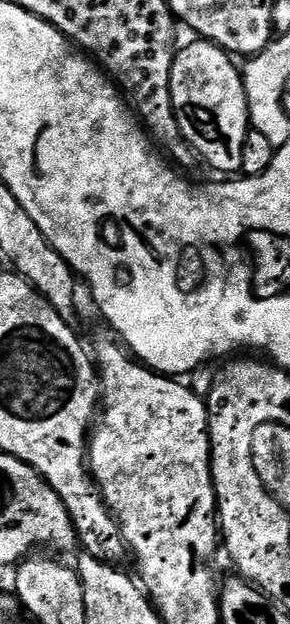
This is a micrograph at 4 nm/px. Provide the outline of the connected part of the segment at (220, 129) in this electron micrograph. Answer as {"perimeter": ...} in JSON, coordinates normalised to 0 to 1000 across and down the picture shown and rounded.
{"perimeter":[[[707,66],[676,67],[679,69],[659,71],[655,75],[631,77],[628,82],[621,77],[597,91],[597,109],[590,111],[590,162],[597,163],[597,178],[610,184],[610,192],[617,194],[624,218],[634,220],[641,229],[666,237],[669,244],[676,244],[690,253],[693,248],[707,253],[714,266],[738,268],[748,274],[766,274],[766,277],[776,279],[766,282],[803,284],[831,274],[831,266],[838,264],[841,228],[852,226],[852,216],[866,205],[855,184],[852,149],[841,147],[834,115],[810,99],[807,90],[793,88],[786,82],[772,82],[769,77],[745,72],[724,74],[724,71]]]}

